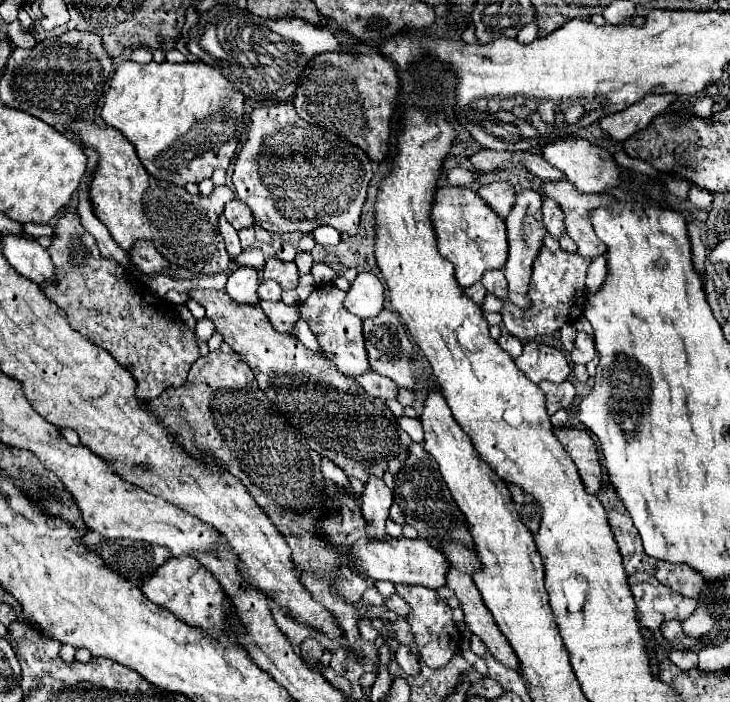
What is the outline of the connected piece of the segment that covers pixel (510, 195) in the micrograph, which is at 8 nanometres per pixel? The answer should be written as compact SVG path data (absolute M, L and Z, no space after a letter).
M492 182L492 184L484 184L480 186L478 194L490 204L490 208L500 214L502 218L506 218L514 206L516 200L516 190L512 184L508 182Z

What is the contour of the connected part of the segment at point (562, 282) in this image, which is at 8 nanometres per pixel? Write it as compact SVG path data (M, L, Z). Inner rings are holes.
M546 236L542 250L538 254L538 258L534 260L534 272L532 272L532 280L530 280L530 300L532 306L528 310L518 310L514 304L510 304L508 300L508 290L506 290L506 278L502 270L490 270L482 276L482 284L484 288L502 298L504 300L504 308L502 308L502 318L504 318L504 326L508 328L510 334L518 336L520 340L534 340L536 336L548 336L558 332L566 322L574 322L580 318L584 304L586 304L586 288L584 288L584 278L586 278L586 270L588 270L590 260L582 258L580 254L570 254L564 252L558 244L558 238L554 236Z

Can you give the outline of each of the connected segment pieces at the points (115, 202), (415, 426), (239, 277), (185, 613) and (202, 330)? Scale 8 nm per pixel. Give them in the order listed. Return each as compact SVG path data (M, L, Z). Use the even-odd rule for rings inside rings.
M70 122L70 132L82 146L90 146L98 152L88 196L96 218L104 222L122 250L128 252L138 238L146 238L152 240L156 250L176 268L202 274L218 274L228 268L230 258L218 234L218 214L234 200L234 192L228 186L216 186L210 198L202 198L200 194L192 196L176 184L146 174L134 146L116 128L102 128L94 122Z
M400 416L400 418L396 418L396 420L398 420L400 428L402 428L404 432L408 432L408 434L410 434L412 442L422 442L422 438L424 438L424 432L422 432L422 426L420 426L420 420L418 420L418 418Z
M238 268L230 274L228 284L226 284L226 292L230 294L230 298L234 298L236 302L242 304L256 304L258 302L258 270L256 268Z
M190 554L168 558L166 564L158 566L154 574L144 578L140 590L150 602L168 608L180 620L202 628L206 634L222 634L226 628L226 618L222 618L222 606L226 606L226 598L222 598L222 590L218 582L214 582L214 576Z
M204 316L202 320L198 320L198 324L196 324L196 336L198 336L198 342L206 342L212 334L214 334L214 322L208 320L206 316Z

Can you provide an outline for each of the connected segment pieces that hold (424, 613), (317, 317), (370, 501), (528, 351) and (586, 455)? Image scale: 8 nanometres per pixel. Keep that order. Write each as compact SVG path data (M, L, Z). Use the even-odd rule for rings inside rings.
M398 584L396 586L396 592L406 600L406 604L412 608L410 614L406 614L406 622L410 626L410 632L412 632L412 638L420 650L420 656L424 660L426 666L430 668L444 668L450 658L458 652L458 644L460 644L460 634L458 634L458 628L452 620L452 610L448 608L446 600L438 598L438 594L430 588L424 588L424 586L402 586Z
M324 284L314 288L314 292L308 296L306 302L300 302L298 310L300 316L308 322L312 334L322 346L322 354L334 362L334 366L346 374L346 376L358 376L362 370L370 370L368 358L366 358L366 348L364 348L364 336L362 336L362 320L354 314L350 314L342 306L344 290L336 288L334 284Z
M370 476L368 482L364 484L364 492L360 494L360 500L362 500L362 514L368 520L370 538L384 538L386 536L384 524L394 500L390 488L384 484L382 478Z
M526 342L524 352L516 358L516 366L534 382L550 380L554 384L560 384L568 378L570 366L566 356L548 344L538 342Z
M554 428L554 436L562 442L566 452L578 468L586 492L596 494L602 486L602 466L592 436L580 428Z

